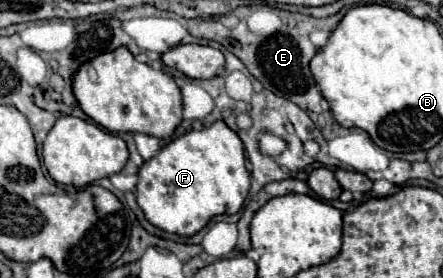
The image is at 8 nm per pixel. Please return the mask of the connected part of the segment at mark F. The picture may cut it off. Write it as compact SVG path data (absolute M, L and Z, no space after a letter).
M215 122L209 128L203 128L199 132L187 132L185 136L173 140L171 144L167 144L165 148L161 148L161 152L147 160L141 168L139 168L139 182L137 182L137 204L143 210L145 218L169 232L169 234L177 234L177 236L193 236L197 234L213 216L221 216L221 214L235 214L239 212L239 208L243 206L247 192L249 192L249 172L245 168L245 148L243 142L239 140L239 136L225 124L225 122Z

